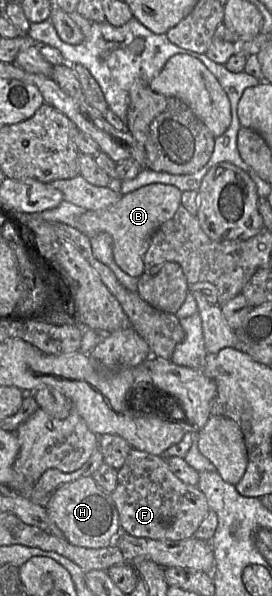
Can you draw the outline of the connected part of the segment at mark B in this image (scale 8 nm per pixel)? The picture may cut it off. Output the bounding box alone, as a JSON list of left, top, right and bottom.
[76,183,182,278]

